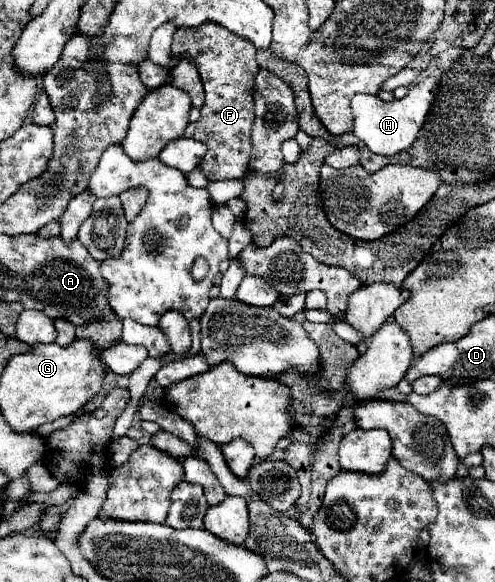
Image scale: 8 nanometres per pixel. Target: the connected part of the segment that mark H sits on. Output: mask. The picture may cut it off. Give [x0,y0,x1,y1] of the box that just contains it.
[352,71,446,155]

